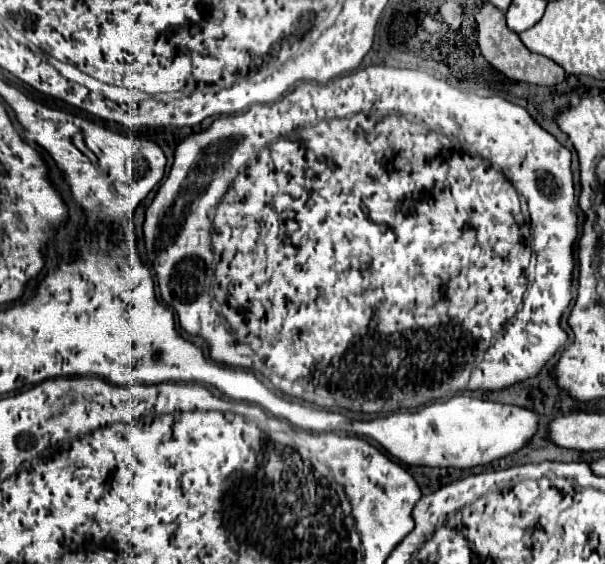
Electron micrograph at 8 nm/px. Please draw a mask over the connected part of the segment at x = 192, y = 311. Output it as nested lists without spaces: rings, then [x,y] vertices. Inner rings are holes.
[[[367,66],[327,84],[301,82],[286,94],[273,103],[251,104],[243,114],[219,116],[207,130],[187,136],[175,148],[171,172],[145,210],[145,252],[155,268],[161,300],[177,312],[181,330],[203,338],[215,362],[255,370],[287,396],[321,408],[345,408],[363,414],[411,410],[463,390],[503,390],[537,376],[567,342],[561,316],[573,300],[573,246],[579,238],[571,152],[543,130],[525,108],[499,96],[481,98],[461,92],[419,70]],[[211,200],[217,200],[213,212]],[[211,256],[215,256],[213,282]],[[201,296],[209,298],[209,304]]]

